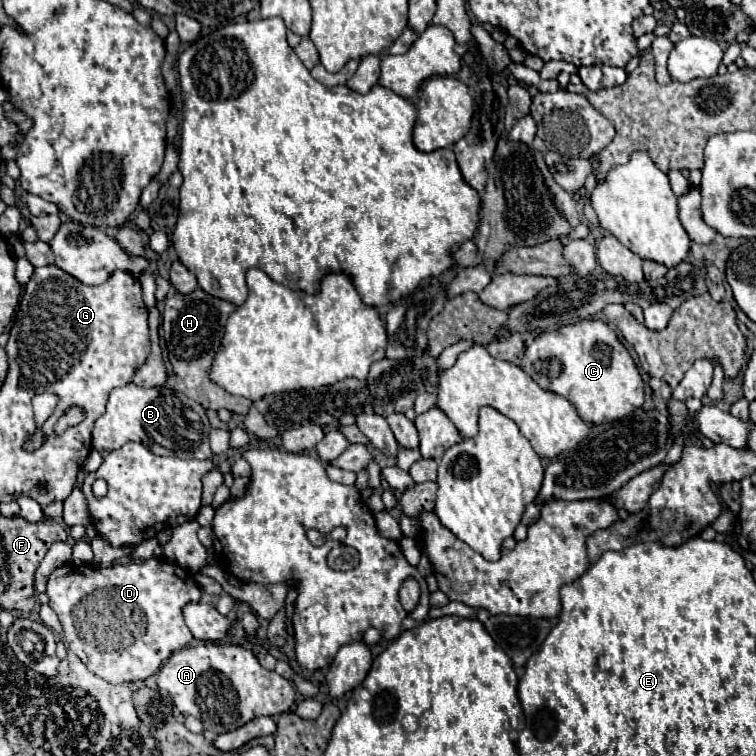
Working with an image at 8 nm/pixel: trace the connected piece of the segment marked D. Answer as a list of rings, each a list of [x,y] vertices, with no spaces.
[[[162,557],[124,561],[100,569],[64,565],[52,571],[46,595],[56,611],[70,651],[98,677],[110,683],[138,683],[160,671],[164,659],[192,641],[182,607],[200,601],[196,579]]]

